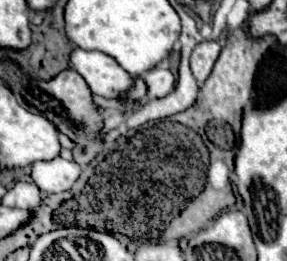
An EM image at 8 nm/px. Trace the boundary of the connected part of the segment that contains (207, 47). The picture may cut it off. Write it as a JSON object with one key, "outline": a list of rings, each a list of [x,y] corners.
{"outline":[[[202,41],[192,51],[192,55],[190,55],[190,69],[192,69],[192,73],[194,73],[194,77],[198,79],[200,85],[208,79],[212,67],[214,67],[218,55],[220,55],[220,49],[222,47],[220,47],[218,41]]]}

